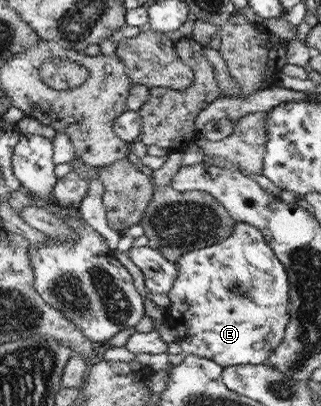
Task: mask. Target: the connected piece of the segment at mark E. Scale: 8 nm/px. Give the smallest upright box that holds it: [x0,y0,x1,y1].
[167,222,292,367]

